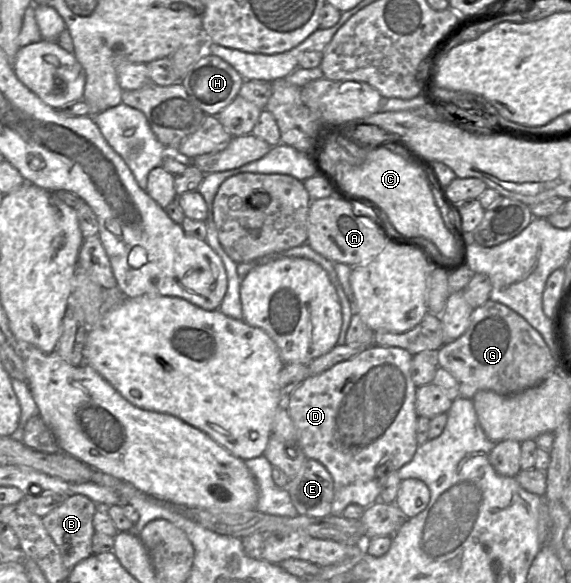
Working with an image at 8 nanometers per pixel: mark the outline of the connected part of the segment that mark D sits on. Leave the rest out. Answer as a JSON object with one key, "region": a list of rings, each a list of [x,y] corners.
{"region":[[[372,345],[320,374],[308,376],[284,401],[303,454],[307,459],[324,465],[333,479],[334,497],[330,515],[342,516],[350,504],[367,508],[380,501],[388,475],[413,458],[418,448],[418,414],[415,409],[417,387],[410,376],[412,358],[411,353],[400,347]]]}

